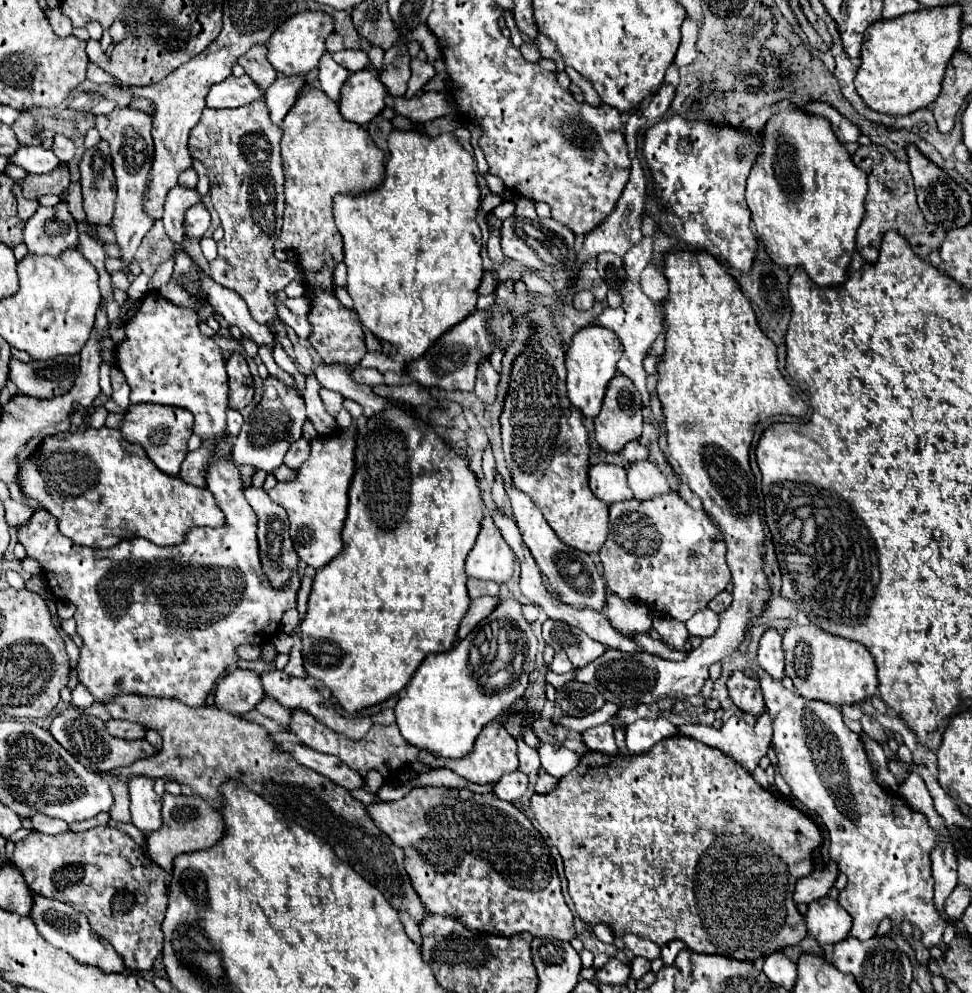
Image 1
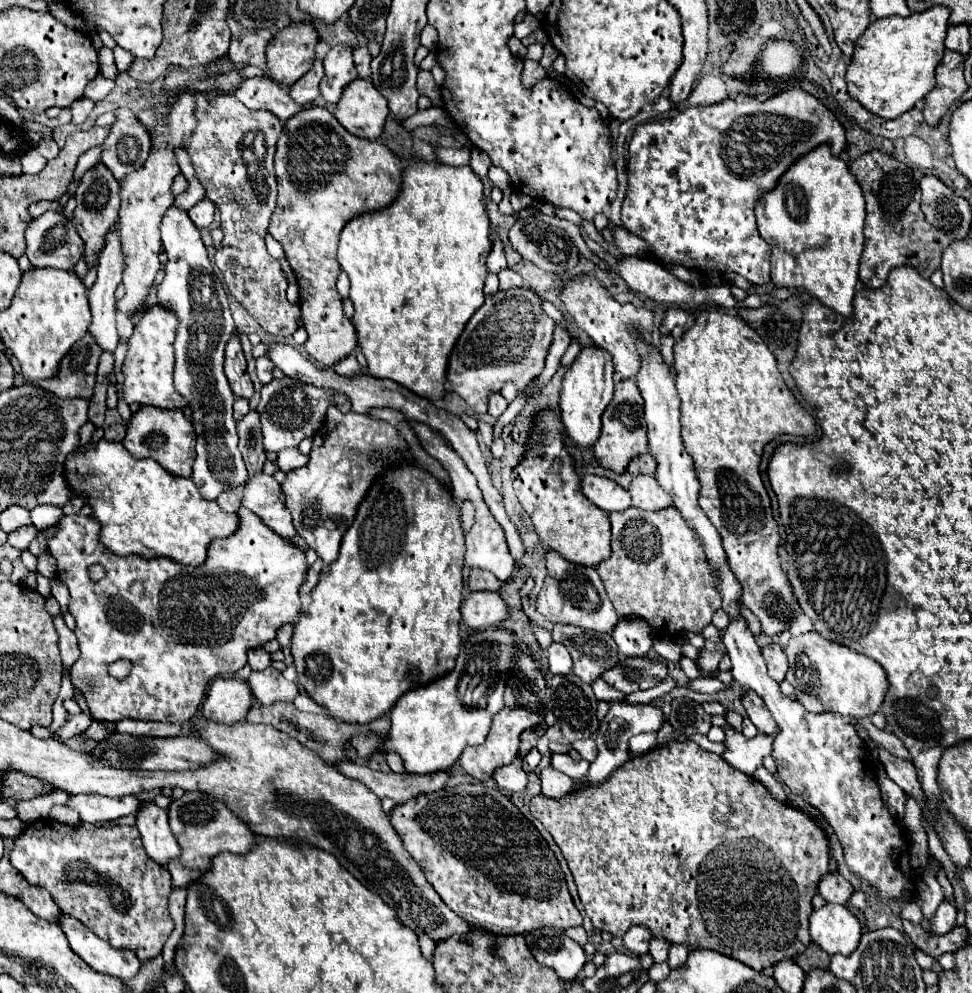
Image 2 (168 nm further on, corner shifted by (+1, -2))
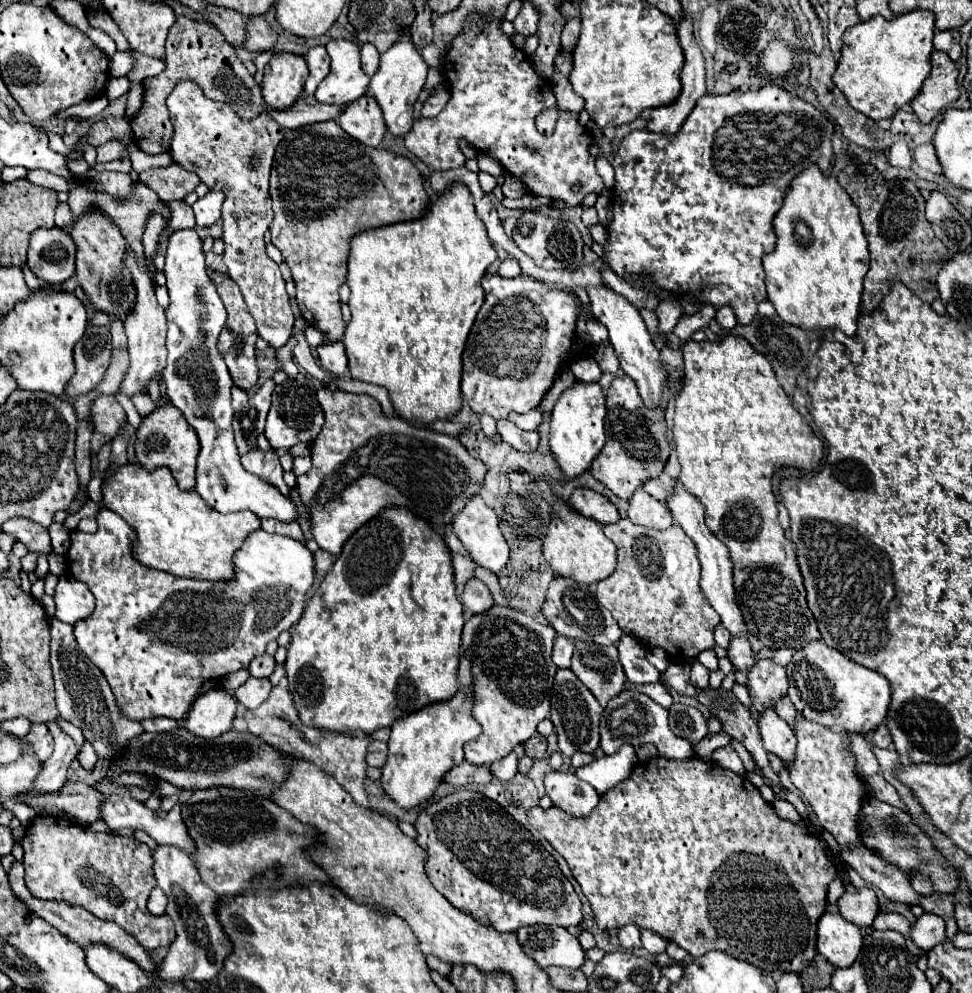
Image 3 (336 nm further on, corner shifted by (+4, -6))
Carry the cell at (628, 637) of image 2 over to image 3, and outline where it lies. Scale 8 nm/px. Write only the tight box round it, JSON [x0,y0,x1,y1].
[617,634,661,684]

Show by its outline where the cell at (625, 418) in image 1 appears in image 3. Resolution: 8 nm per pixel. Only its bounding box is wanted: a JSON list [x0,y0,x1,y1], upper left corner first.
[589,376,671,498]

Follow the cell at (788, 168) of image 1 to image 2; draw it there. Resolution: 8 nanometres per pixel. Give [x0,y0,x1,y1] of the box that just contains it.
[756,144,864,316]

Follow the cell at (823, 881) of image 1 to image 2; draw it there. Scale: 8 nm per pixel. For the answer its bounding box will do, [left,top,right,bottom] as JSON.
[818,874,854,904]

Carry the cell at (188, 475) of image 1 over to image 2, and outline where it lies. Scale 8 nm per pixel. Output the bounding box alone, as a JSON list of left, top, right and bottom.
[156,206,248,500]

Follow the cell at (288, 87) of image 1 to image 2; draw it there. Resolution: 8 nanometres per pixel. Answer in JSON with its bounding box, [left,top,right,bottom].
[290,58,324,104]

